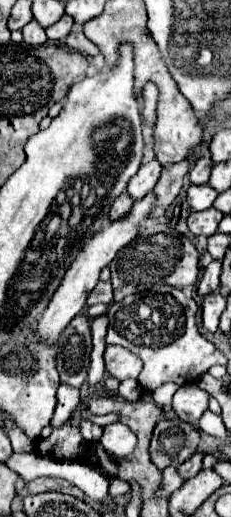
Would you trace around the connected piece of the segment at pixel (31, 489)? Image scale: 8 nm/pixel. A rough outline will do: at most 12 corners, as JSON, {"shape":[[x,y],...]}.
{"shape":[[55,477],[23,483],[17,497],[59,491],[83,499],[83,491]]}

